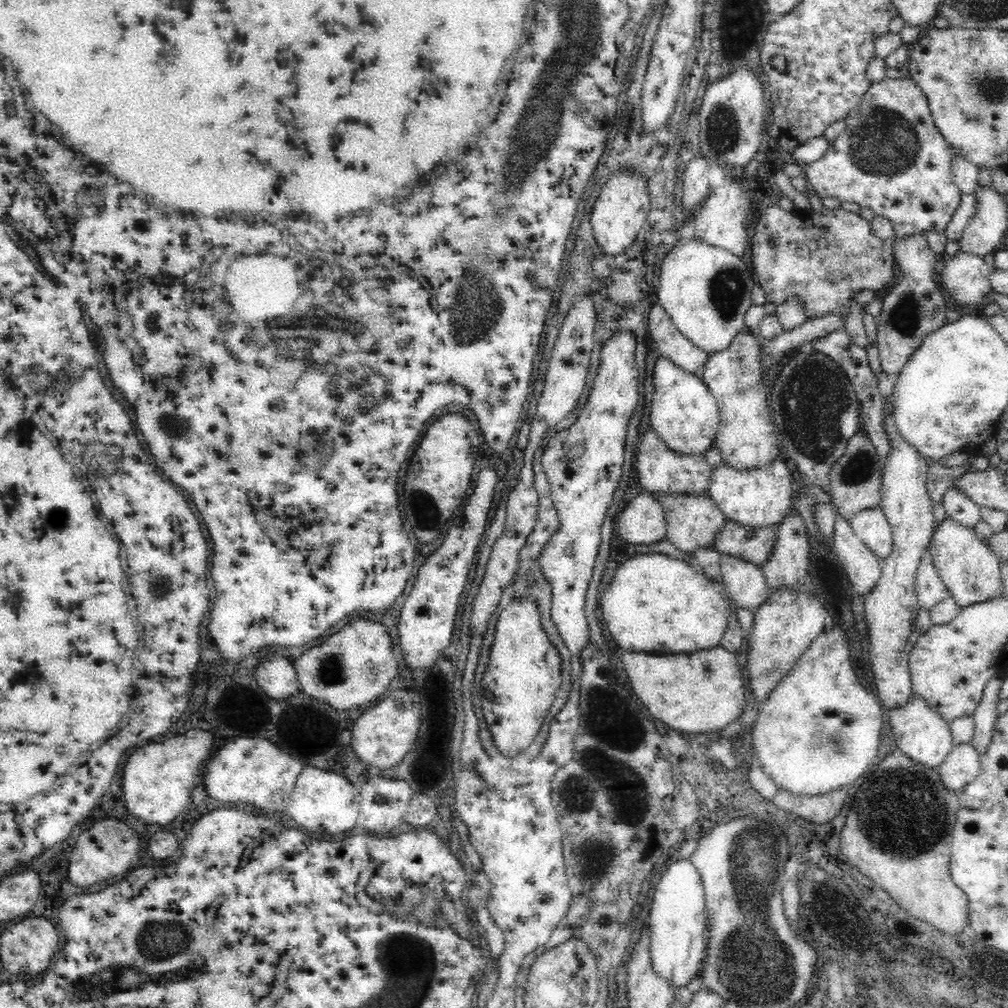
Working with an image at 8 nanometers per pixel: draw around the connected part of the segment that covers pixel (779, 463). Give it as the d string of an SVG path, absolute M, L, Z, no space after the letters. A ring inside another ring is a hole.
M783 454L761 468L746 471L736 469L722 460L716 468L712 469L708 495L716 501L727 520L733 520L752 528L760 528L760 526L774 528L786 516L795 497L792 469L793 467L784 459Z

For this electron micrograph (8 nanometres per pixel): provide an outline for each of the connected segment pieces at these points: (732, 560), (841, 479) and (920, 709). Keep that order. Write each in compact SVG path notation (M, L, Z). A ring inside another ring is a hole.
M722 554L721 576L735 607L744 607L755 612L770 594L760 564L731 554Z
M860 426L849 440L848 448L842 458L834 464L829 472L831 482L831 496L835 509L850 520L858 511L876 508L881 503L880 477L884 464L877 455L868 433Z
M912 694L906 704L898 704L896 708L890 708L890 734L892 734L892 744L912 760L920 762L937 769L942 761L952 750L955 740L953 739L950 722L946 722L943 716L930 706L925 698Z

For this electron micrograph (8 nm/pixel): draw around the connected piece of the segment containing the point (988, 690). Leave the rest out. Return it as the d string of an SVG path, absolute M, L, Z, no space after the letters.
M1003 677L990 678L982 690L982 698L978 702L972 720L974 723L974 734L971 743L980 755L986 750L994 732L996 719L1000 716L998 713L999 694Z

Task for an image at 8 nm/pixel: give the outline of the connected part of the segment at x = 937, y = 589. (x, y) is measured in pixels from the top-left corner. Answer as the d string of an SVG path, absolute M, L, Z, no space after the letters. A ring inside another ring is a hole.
M926 550L917 568L915 582L915 594L922 609L930 611L937 606L942 599L951 596L948 587L943 583L939 572L933 565L930 552Z

